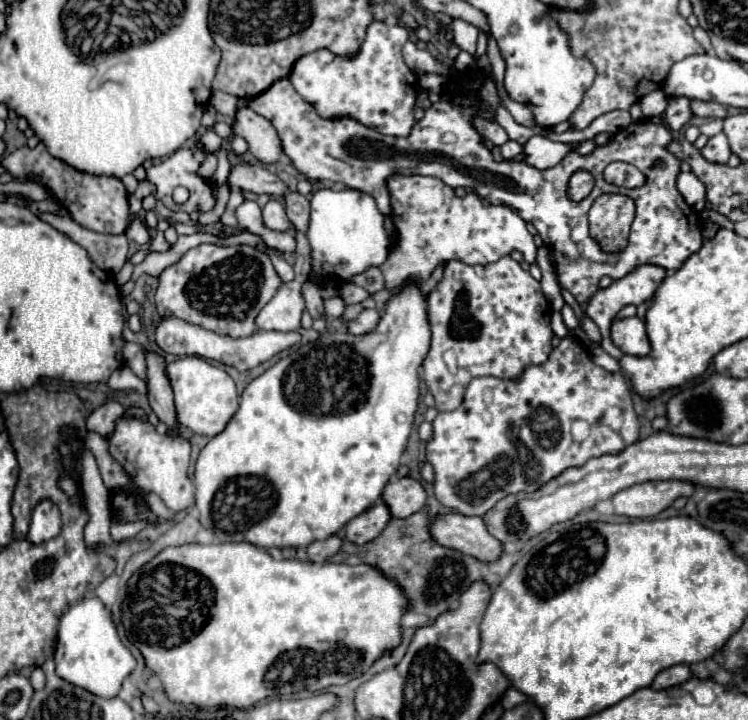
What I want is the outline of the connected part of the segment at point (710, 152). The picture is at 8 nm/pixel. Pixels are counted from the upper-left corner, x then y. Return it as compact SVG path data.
M718 133L714 137L708 139L706 147L702 149L702 155L704 159L708 159L710 163L726 163L728 157L732 155L730 147L728 147L728 139L724 133Z

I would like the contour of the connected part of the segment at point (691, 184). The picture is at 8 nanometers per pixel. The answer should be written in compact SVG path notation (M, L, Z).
M680 173L678 175L678 191L698 213L706 209L706 185L694 173Z

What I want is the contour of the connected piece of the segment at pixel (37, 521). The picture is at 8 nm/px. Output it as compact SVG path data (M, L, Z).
M40 503L34 509L34 521L30 523L30 529L26 533L26 541L32 545L40 545L52 537L56 537L62 529L60 511L54 503Z

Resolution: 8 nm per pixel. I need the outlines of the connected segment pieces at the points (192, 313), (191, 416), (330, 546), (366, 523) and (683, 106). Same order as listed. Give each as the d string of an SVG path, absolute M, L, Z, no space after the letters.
M202 243L184 253L178 263L162 271L158 281L156 307L162 317L168 313L230 337L252 335L256 331L254 319L258 311L282 285L270 259L250 245L216 247L210 243Z
M182 357L166 365L166 377L174 391L178 421L192 433L214 437L224 431L238 409L238 391L232 377L202 357Z
M332 535L324 541L314 541L308 545L308 559L312 563L324 563L328 557L332 557L342 545L342 539L338 535Z
M374 503L368 511L354 517L350 521L350 527L346 525L346 541L364 545L370 539L376 539L388 521L390 521L388 507L384 503Z
M670 97L668 109L664 113L664 121L672 131L678 131L682 125L686 125L692 117L690 109L690 99L686 97Z

